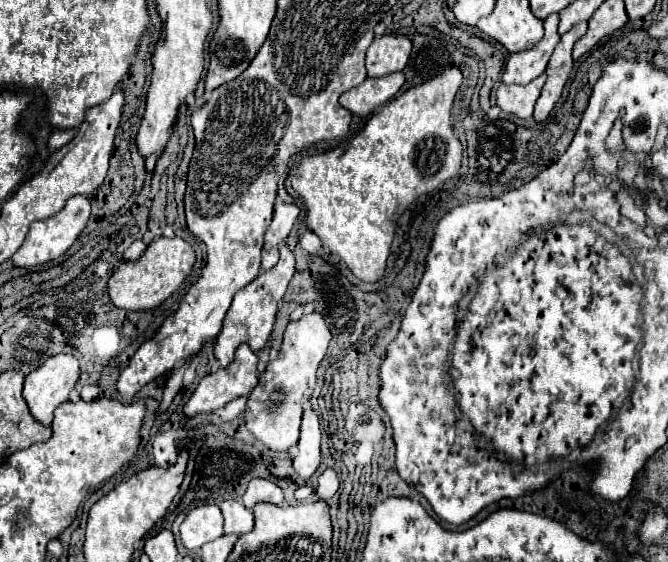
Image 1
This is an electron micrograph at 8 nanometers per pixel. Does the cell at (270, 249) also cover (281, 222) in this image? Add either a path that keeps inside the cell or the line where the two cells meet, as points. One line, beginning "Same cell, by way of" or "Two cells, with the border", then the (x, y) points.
Same cell, by way of (279, 236)

